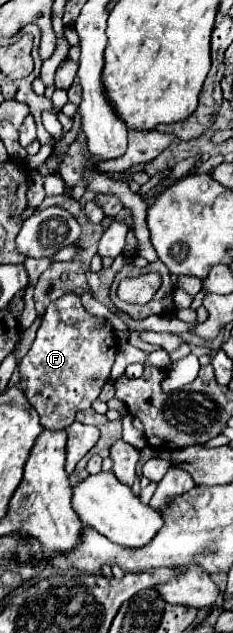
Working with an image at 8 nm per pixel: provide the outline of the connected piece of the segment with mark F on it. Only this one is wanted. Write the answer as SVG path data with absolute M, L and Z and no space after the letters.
M66 293L50 303L38 327L28 355L20 363L20 385L28 403L38 411L42 429L60 431L74 423L78 411L84 411L100 395L110 377L118 339L110 321L96 319L84 311L80 297Z

